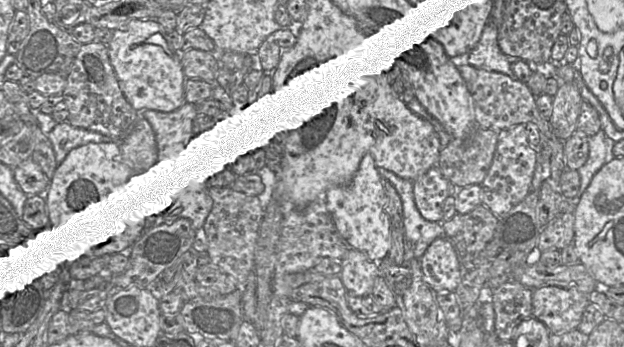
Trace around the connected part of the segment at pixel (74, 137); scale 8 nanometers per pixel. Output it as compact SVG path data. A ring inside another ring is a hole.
M66 123L57 124L48 137L53 144L58 164L61 164L74 149L114 141L110 137Z

